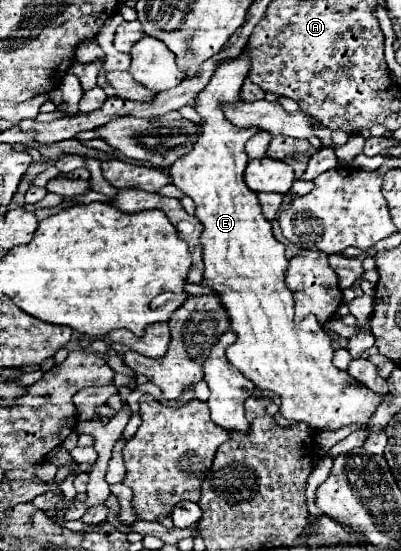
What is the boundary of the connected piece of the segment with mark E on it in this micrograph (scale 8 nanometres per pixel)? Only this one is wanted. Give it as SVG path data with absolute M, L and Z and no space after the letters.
M245 47L245 51L241 51L241 55L239 57L235 57L235 59L225 59L223 63L219 63L217 65L217 69L215 69L215 73L213 73L213 77L211 77L211 81L207 83L207 87L195 97L195 109L197 109L197 113L201 115L201 123L199 123L199 135L197 135L197 141L195 141L195 145L193 145L193 149L187 153L187 155L183 155L183 157L179 157L171 167L169 167L169 175L173 177L173 183L185 193L185 195L189 195L193 201L195 201L195 217L201 221L201 225L203 225L203 233L201 233L201 245L203 245L203 265L205 265L205 269L203 269L203 277L205 277L205 283L215 291L215 293L219 293L221 295L221 301L223 301L223 305L227 307L227 313L229 313L229 319L231 319L231 327L233 327L233 331L237 333L237 341L227 349L227 359L245 375L245 377L249 377L253 383L255 383L255 387L257 389L261 389L261 391L265 391L265 389L269 389L269 391L273 391L273 393L277 393L279 395L279 401L281 401L281 405L279 405L279 413L285 417L285 419L293 419L293 421L303 421L303 423L307 423L307 427L311 427L311 431L313 433L319 433L319 431L335 431L335 429L341 429L341 427L347 427L347 425L357 425L357 431L367 431L367 433L371 433L371 429L369 429L369 421L371 421L371 417L373 417L373 413L377 411L377 407L379 407L379 403L383 401L383 397L381 395L377 395L377 393L373 393L373 391L369 391L367 387L363 387L361 383L357 383L357 379L355 377L351 377L349 375L349 371L341 371L341 369L337 369L333 363L331 363L331 359L333 359L333 339L329 337L329 333L325 333L323 331L323 327L317 323L317 319L315 317L305 317L299 325L295 325L294 323L294 301L293 301L293 291L285 285L285 273L287 273L287 265L289 265L289 261L287 261L287 257L285 257L285 245L283 243L279 243L275 237L273 237L273 231L271 231L271 225L269 225L269 221L263 217L263 213L261 213L261 205L259 205L259 201L257 201L257 193L253 193L247 185L245 185L245 179L243 179L243 173L245 173L245 169L247 169L247 163L249 163L249 157L247 157L247 153L245 153L245 143L257 133L255 131L255 127L249 127L249 129L241 129L241 127L235 127L225 115L223 115L223 107L225 105L231 105L231 103L237 103L239 101L239 91L241 91L241 85L243 85L243 79L247 77L247 73L249 73L249 55L247 55L247 47Z

